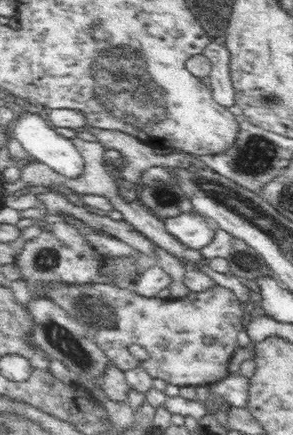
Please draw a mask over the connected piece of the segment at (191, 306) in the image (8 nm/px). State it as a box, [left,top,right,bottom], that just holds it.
[44,282,243,386]

